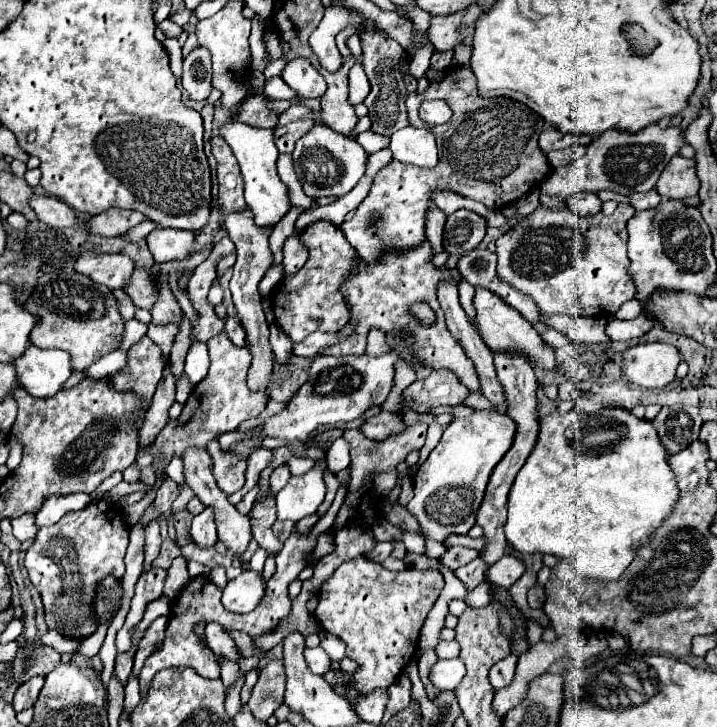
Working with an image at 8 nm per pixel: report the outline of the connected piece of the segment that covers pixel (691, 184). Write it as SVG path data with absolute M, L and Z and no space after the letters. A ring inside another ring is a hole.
M676 156L662 172L658 184L658 194L664 198L690 198L700 190L700 180L696 176L696 162L692 158Z

